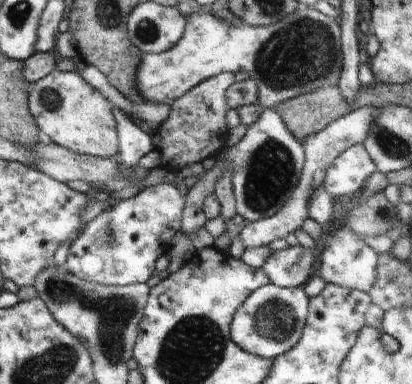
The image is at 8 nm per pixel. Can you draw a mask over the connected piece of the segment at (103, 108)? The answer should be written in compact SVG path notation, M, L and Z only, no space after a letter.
M55 68L41 80L31 83L29 107L35 124L38 124L38 129L46 140L79 154L103 158L117 154L117 122L107 98L85 80L81 80L75 71Z

